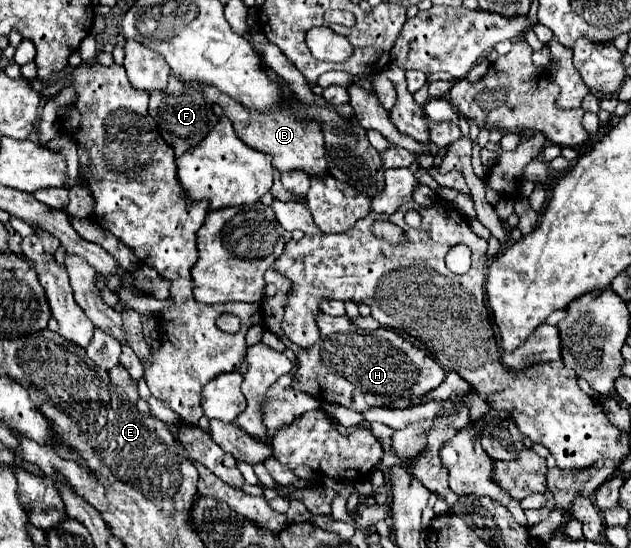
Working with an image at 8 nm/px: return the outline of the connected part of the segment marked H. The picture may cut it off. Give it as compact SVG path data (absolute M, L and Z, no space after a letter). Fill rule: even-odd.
M273 267L265 273L265 281L275 283L277 295L271 299L263 297L263 323L269 331L279 335L289 349L293 349L301 365L293 375L293 391L309 393L309 381L315 379L319 385L317 397L321 401L339 403L361 413L371 407L383 407L395 399L421 399L425 393L443 383L445 371L427 355L425 349L413 345L407 337L387 327L379 327L375 331L359 329L349 321L349 317L329 317L319 313L319 341L309 349L293 345L281 329L283 307L287 303L287 293L291 291L291 281Z

